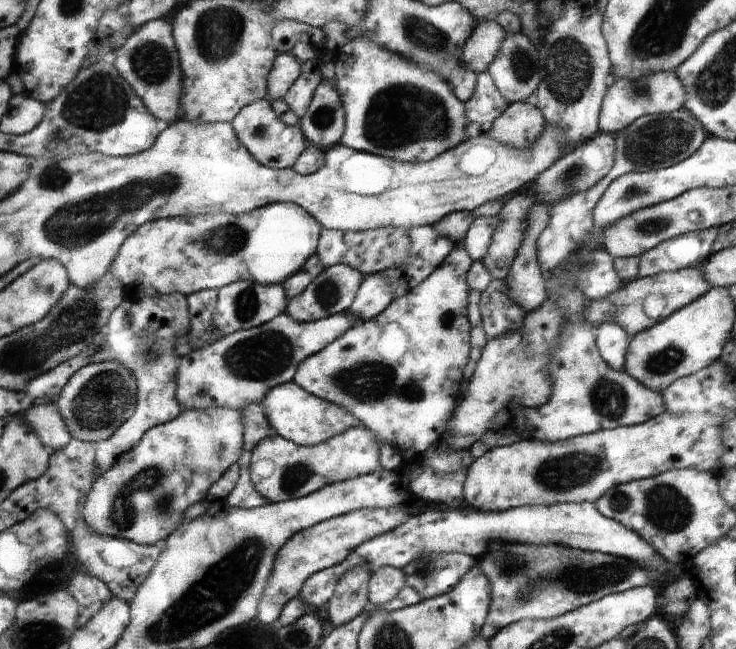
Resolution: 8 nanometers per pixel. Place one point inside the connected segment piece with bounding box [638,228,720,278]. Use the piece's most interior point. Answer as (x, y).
(689, 250)

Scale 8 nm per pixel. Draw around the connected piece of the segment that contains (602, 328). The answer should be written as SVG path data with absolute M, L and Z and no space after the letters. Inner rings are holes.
M604 322L594 329L595 341L604 362L614 370L624 370L626 353L631 339L616 322Z

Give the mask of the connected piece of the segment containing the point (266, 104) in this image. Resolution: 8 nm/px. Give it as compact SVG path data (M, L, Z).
M269 98L251 102L234 118L231 125L234 127L239 141L247 147L247 150L259 163L263 163L266 167L292 168L306 149L306 142L304 142L304 136L302 136L298 125L286 126L276 116Z

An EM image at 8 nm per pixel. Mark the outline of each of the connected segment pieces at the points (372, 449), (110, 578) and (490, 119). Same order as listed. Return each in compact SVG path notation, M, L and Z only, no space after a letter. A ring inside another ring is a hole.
M358 426L316 446L302 446L272 434L260 440L260 444L252 450L249 477L267 503L277 503L302 498L332 483L364 476L380 467L380 449L375 435Z
M82 518L72 528L72 544L73 552L86 566L89 574L105 582L113 596L129 603L138 592L139 586L155 568L160 552L156 545L139 545L129 540L96 534L86 526Z
M488 71L480 73L480 86L475 86L476 98L466 102L467 138L486 135L500 114L511 104L496 88Z

